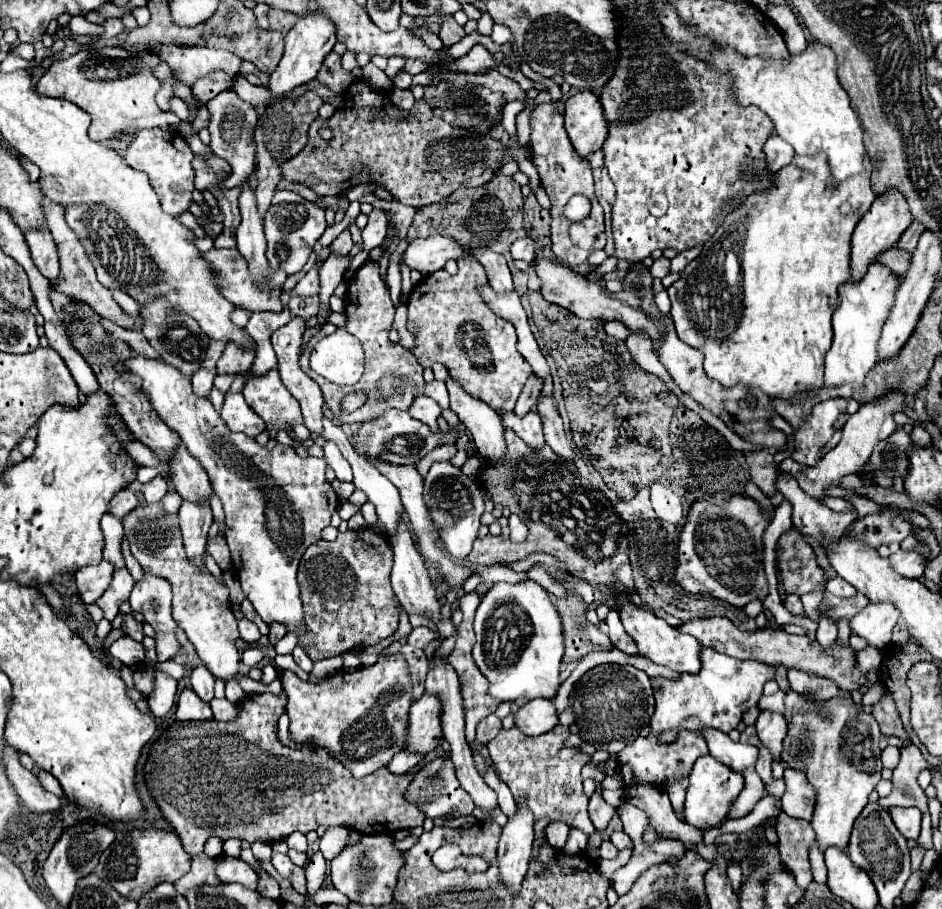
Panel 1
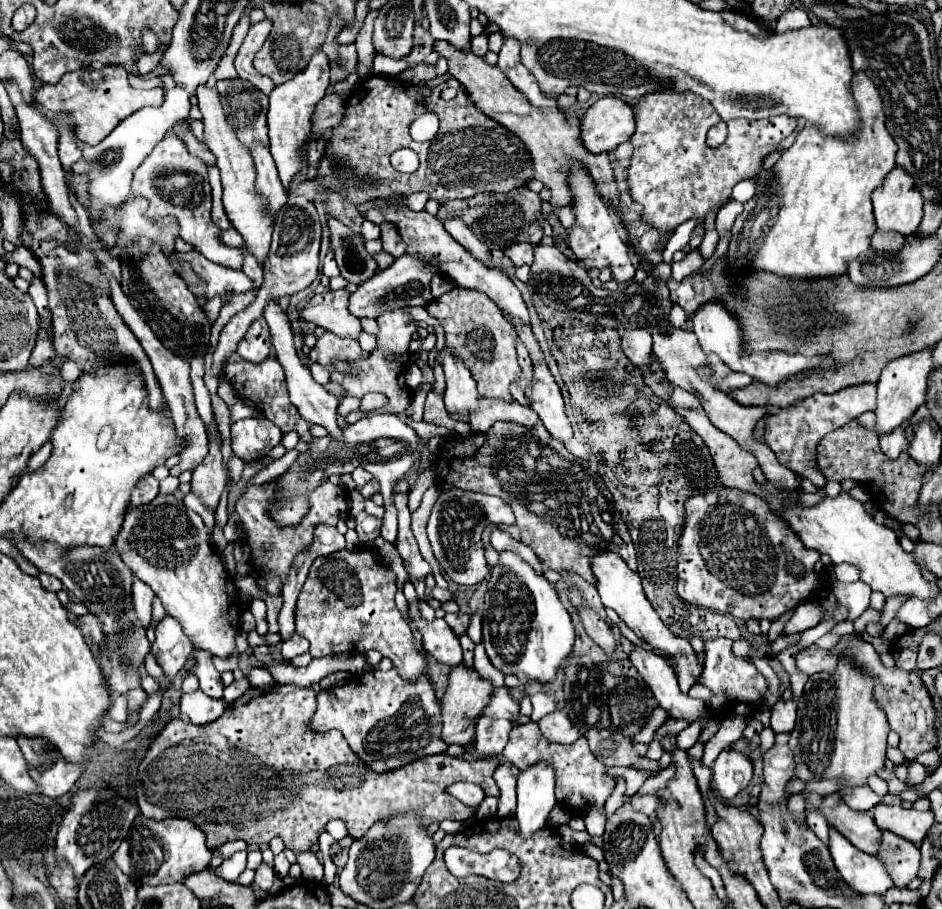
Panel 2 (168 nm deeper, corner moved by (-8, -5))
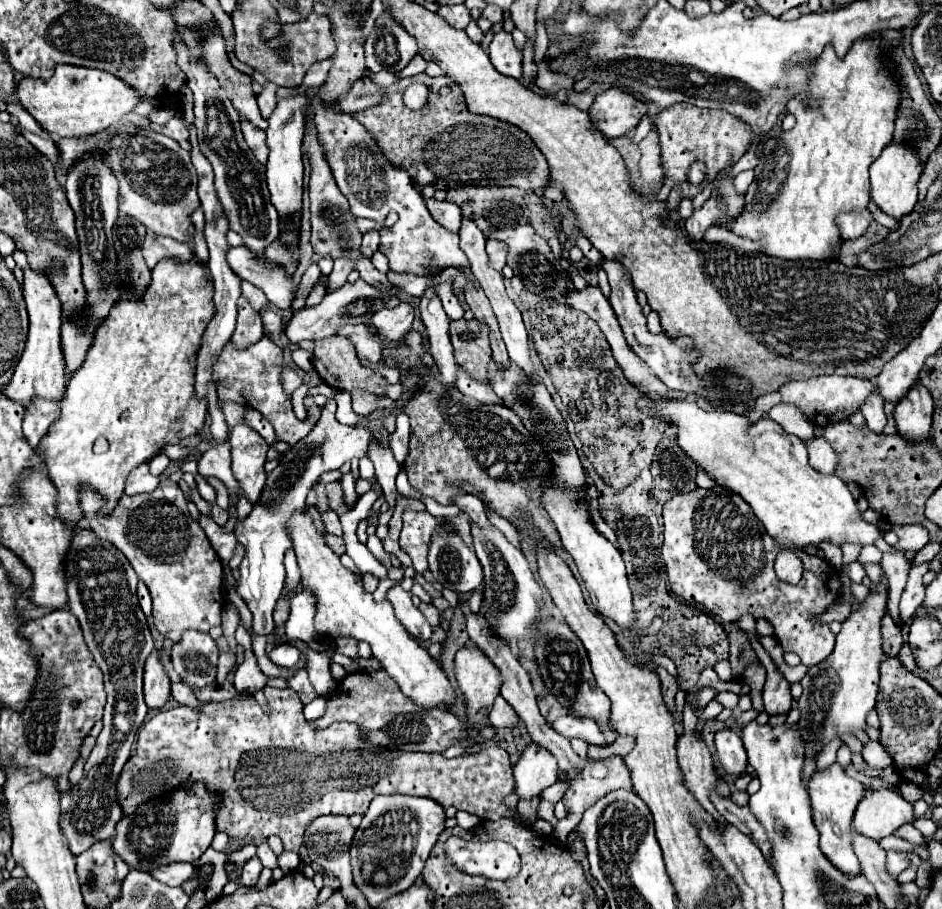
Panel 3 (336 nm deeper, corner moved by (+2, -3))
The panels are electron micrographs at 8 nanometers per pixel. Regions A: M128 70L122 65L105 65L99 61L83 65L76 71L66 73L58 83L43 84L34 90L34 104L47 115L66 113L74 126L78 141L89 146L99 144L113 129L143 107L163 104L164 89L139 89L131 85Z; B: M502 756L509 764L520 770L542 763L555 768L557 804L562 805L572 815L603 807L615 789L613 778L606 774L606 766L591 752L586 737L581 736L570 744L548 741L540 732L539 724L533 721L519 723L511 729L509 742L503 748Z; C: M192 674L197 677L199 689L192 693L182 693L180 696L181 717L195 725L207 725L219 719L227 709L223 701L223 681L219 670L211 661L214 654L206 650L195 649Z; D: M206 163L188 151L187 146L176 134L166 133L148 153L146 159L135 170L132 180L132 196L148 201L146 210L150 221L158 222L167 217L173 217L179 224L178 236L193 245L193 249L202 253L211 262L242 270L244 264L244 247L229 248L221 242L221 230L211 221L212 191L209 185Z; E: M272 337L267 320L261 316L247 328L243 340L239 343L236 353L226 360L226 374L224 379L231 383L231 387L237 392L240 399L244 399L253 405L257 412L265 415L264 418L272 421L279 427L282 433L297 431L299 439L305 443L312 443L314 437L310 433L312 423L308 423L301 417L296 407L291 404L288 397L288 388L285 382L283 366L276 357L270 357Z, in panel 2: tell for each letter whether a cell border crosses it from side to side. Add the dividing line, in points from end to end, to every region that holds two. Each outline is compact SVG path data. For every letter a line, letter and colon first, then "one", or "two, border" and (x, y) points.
A: one
B: one
C: two, border (198, 689), (214, 698), (222, 698)
D: one
E: two, border (236, 353), (250, 362), (259, 362), (267, 356), (269, 357)

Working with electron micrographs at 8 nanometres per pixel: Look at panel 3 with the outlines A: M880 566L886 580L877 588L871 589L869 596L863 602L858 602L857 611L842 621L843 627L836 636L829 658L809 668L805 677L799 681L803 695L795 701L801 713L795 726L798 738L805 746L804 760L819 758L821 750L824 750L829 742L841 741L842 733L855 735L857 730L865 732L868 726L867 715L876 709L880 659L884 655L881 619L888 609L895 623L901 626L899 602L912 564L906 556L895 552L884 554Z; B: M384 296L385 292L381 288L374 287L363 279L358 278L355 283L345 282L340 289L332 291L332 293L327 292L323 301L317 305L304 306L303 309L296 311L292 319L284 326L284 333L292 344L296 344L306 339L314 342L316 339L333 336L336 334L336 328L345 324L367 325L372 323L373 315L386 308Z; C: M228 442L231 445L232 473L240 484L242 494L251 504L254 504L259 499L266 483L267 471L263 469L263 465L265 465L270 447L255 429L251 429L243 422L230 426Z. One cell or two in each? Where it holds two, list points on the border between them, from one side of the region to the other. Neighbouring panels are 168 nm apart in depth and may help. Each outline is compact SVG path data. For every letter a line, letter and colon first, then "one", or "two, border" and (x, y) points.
A: two, border (886, 579), (887, 599), (885, 606), (887, 608)
B: one
C: one

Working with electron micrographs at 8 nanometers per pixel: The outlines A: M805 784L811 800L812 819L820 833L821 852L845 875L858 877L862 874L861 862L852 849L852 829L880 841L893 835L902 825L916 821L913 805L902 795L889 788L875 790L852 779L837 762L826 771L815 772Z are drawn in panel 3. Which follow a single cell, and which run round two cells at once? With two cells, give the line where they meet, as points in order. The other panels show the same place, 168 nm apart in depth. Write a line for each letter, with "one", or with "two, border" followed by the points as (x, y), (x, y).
A: two, border (866, 786), (867, 792), (854, 810), (851, 822), (852, 828)

